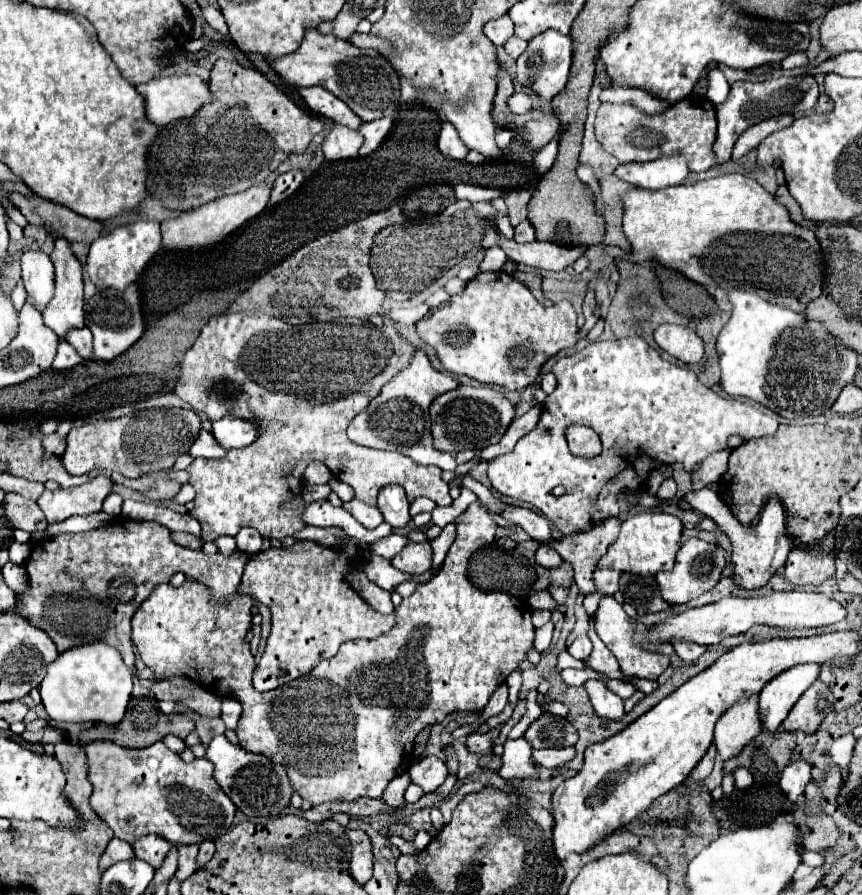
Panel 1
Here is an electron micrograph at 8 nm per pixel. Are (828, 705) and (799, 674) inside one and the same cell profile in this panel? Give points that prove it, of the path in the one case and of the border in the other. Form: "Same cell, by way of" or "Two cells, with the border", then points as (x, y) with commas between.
Two cells, with the border (781, 728), (784, 719), (791, 712), (796, 701), (800, 699), (804, 691), (810, 688), (812, 683), (819, 679)

